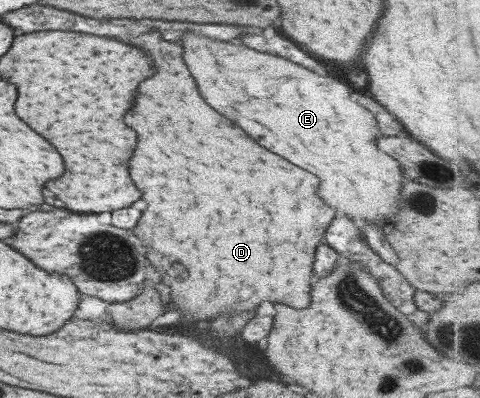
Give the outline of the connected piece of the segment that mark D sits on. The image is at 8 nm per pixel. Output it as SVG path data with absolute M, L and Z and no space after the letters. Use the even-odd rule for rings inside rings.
M148 31L144 35L130 37L128 43L144 49L152 57L152 61L156 65L156 73L158 73L158 75L152 75L150 79L146 79L146 81L142 81L138 85L138 95L134 99L134 105L124 115L124 123L130 129L134 129L136 135L138 135L136 149L134 149L132 157L130 157L130 161L128 161L128 173L130 173L130 179L134 181L134 185L142 191L142 201L146 203L146 209L142 211L142 215L140 215L136 227L134 227L134 235L142 241L144 257L156 267L156 271L160 273L160 281L170 291L168 309L164 309L164 317L156 317L156 321L152 321L152 325L172 325L172 329L180 329L180 325L196 325L196 321L204 321L204 319L220 315L220 307L226 309L226 311L244 311L244 309L258 307L264 299L274 301L274 303L284 303L284 305L294 307L294 309L308 307L308 303L310 303L310 265L312 265L314 249L320 243L324 229L328 227L328 224L334 218L334 210L331 207L326 207L316 197L316 187L318 187L316 177L312 177L304 169L294 167L292 163L284 161L282 157L276 157L274 153L262 149L242 129L232 125L232 121L224 119L214 109L210 109L202 101L202 97L198 95L194 79L190 77L184 61L182 61L182 49L180 49L182 45L178 45L180 42L166 43L157 31ZM196 299L206 299L206 301L212 299L212 305L196 305ZM184 309L192 311L192 319L190 321L184 321Z

